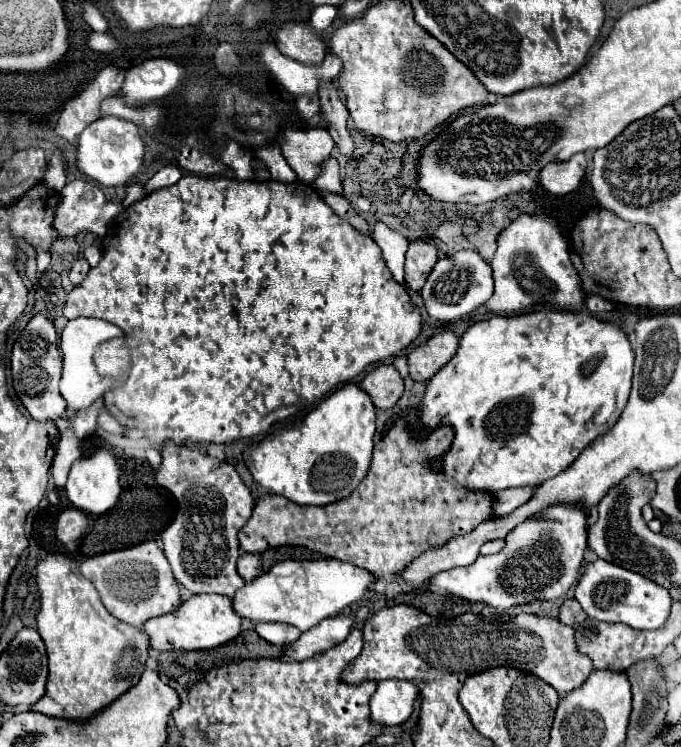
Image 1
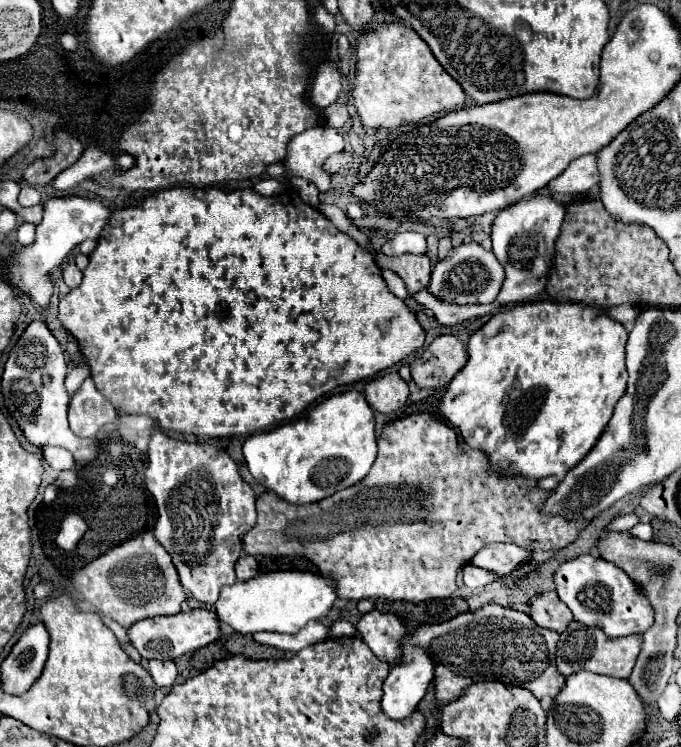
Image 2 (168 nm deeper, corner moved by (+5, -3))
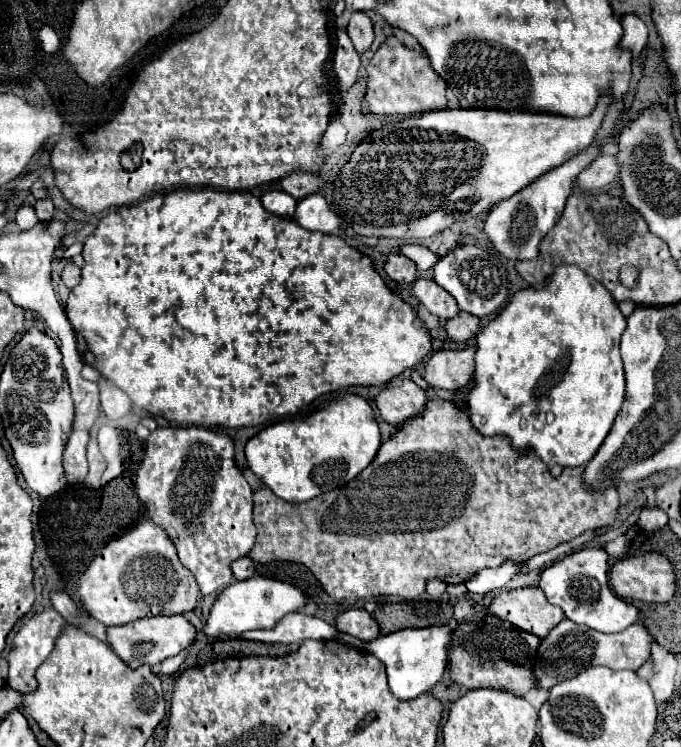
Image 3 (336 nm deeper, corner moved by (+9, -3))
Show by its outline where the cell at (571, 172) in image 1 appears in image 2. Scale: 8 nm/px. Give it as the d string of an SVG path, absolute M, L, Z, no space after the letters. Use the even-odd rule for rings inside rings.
M586 154L570 162L570 166L560 176L556 176L556 180L550 180L548 190L552 194L580 194L590 190L596 182L598 182L596 156Z

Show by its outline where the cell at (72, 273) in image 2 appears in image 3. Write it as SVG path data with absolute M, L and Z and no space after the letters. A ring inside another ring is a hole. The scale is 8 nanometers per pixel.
M68 262L66 268L64 268L64 272L62 272L62 282L68 288L74 288L80 282L80 274L82 274L82 270L74 262Z

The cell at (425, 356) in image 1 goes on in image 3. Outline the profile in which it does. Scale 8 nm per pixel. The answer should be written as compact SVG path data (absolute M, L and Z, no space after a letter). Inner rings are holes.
M474 346L462 350L440 350L426 362L426 382L444 390L468 386L474 376Z

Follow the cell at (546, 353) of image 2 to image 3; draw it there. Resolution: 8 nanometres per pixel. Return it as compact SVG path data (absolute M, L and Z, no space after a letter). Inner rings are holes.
M558 266L548 282L544 284L544 288L536 290L536 288L526 288L516 292L510 302L504 306L504 310L498 314L498 318L490 320L486 324L486 328L482 328L482 332L476 336L478 342L478 350L476 350L476 372L474 372L474 380L476 386L470 390L468 398L470 398L470 420L474 424L474 428L484 434L484 436L496 436L496 434L504 434L512 440L514 448L520 450L528 450L534 448L536 454L544 460L544 464L552 466L552 464L560 464L560 466L582 466L586 462L590 462L594 458L594 454L598 452L600 444L604 442L604 438L608 436L612 422L624 402L624 388L626 388L626 380L624 380L624 370L622 370L622 360L620 360L620 336L626 328L626 318L622 316L622 312L618 310L618 304L612 300L612 294L594 278L590 278L584 270L576 268L576 266Z

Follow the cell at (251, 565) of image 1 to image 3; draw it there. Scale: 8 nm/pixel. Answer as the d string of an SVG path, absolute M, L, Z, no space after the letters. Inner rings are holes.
M244 556L244 558L238 558L232 562L232 572L234 572L236 580L248 580L254 576L256 564L248 556Z

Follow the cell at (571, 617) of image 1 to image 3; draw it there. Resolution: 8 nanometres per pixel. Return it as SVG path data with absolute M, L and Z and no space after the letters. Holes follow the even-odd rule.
M516 588L500 592L492 598L488 610L490 614L510 622L514 628L542 638L564 620L564 612L548 604L540 588Z

